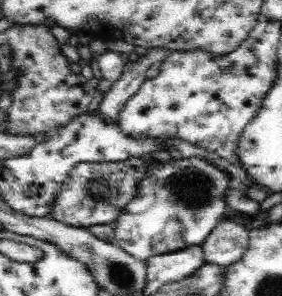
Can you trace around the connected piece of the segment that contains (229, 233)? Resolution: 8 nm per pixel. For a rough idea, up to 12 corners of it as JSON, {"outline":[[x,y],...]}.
{"outline":[[225,219],[204,240],[204,258],[220,267],[239,262],[249,231]]}

